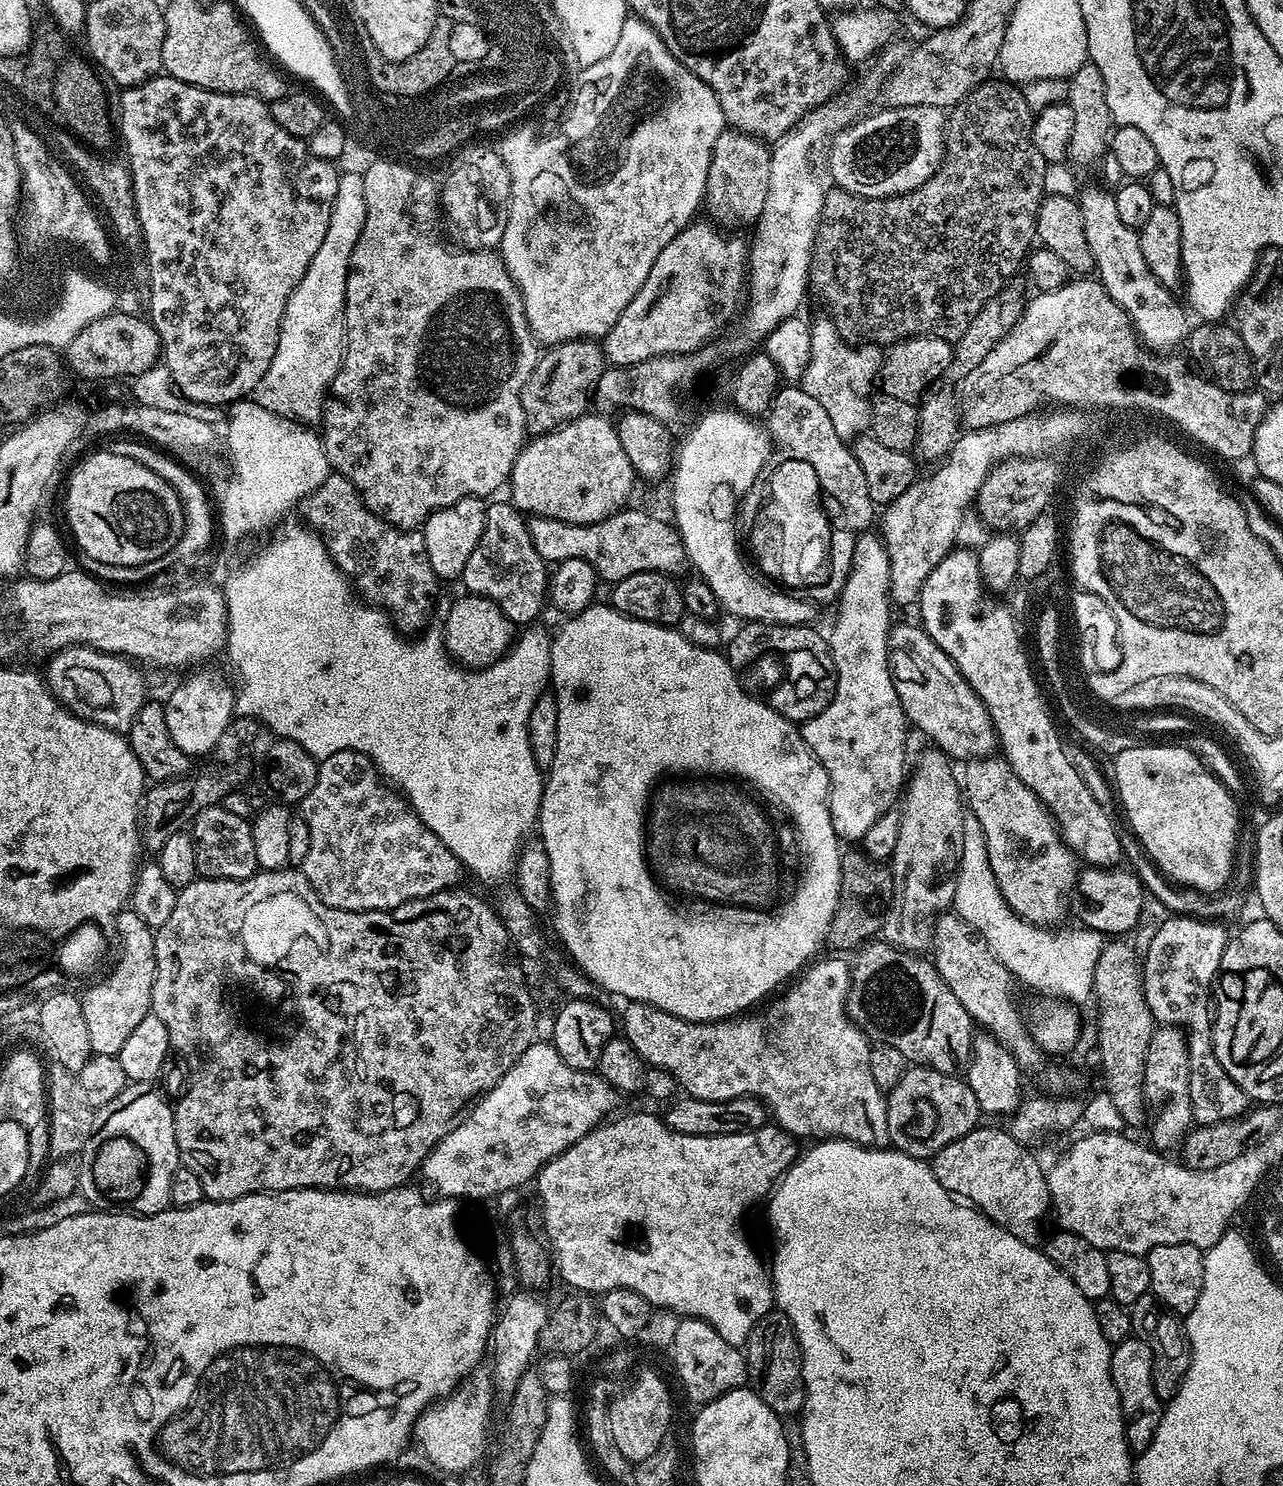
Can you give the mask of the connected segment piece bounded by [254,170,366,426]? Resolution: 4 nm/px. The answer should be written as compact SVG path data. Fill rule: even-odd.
M341 171L326 238L322 238L314 262L310 262L306 274L302 274L302 282L294 286L290 302L286 302L274 362L270 362L270 370L266 370L254 393L258 406L290 420L299 420L305 426L321 423L325 397L320 390L327 392L344 358L344 291L362 226L366 226L363 175L359 171ZM308 384L312 384L312 396L300 396L300 392L308 392Z

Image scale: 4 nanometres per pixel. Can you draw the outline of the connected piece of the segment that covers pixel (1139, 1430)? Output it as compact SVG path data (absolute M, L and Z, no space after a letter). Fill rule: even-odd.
M1132 1334L1127 1340L1115 1345L1110 1358L1110 1374L1114 1382L1114 1390L1118 1390L1118 1402L1124 1415L1125 1436L1129 1449L1136 1454L1144 1452L1154 1442L1154 1434L1162 1422L1165 1405L1154 1390L1152 1367L1154 1358L1150 1346Z

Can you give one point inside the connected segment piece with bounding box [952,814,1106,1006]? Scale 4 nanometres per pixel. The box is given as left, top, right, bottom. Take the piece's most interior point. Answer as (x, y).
(1062, 963)

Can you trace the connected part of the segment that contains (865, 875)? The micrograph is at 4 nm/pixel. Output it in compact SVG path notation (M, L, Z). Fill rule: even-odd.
M845 851L840 861L840 901L826 937L827 947L832 947L836 954L851 953L879 937L876 935L884 924L884 911L888 908L888 896L884 893L888 884L888 872L884 869L887 867L878 867L877 861L869 860L863 851L855 851Z

